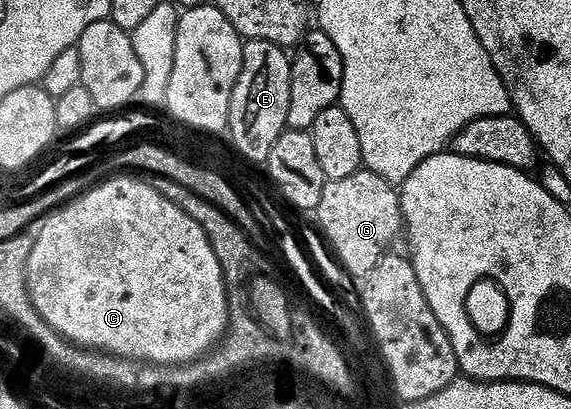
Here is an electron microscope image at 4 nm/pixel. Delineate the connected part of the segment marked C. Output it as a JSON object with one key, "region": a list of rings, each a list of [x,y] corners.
{"region":[[[127,173],[111,178],[115,179],[109,180],[108,183],[100,182],[91,190],[83,192],[78,199],[52,211],[42,220],[27,266],[27,292],[31,295],[37,313],[63,339],[96,353],[134,359],[156,367],[177,367],[210,355],[227,334],[231,321],[231,306],[228,303],[227,282],[223,276],[221,261],[217,261],[217,253],[209,237],[201,229],[201,225],[197,225],[197,221],[189,217],[189,213],[182,211],[172,199],[162,195],[150,182]]]}

